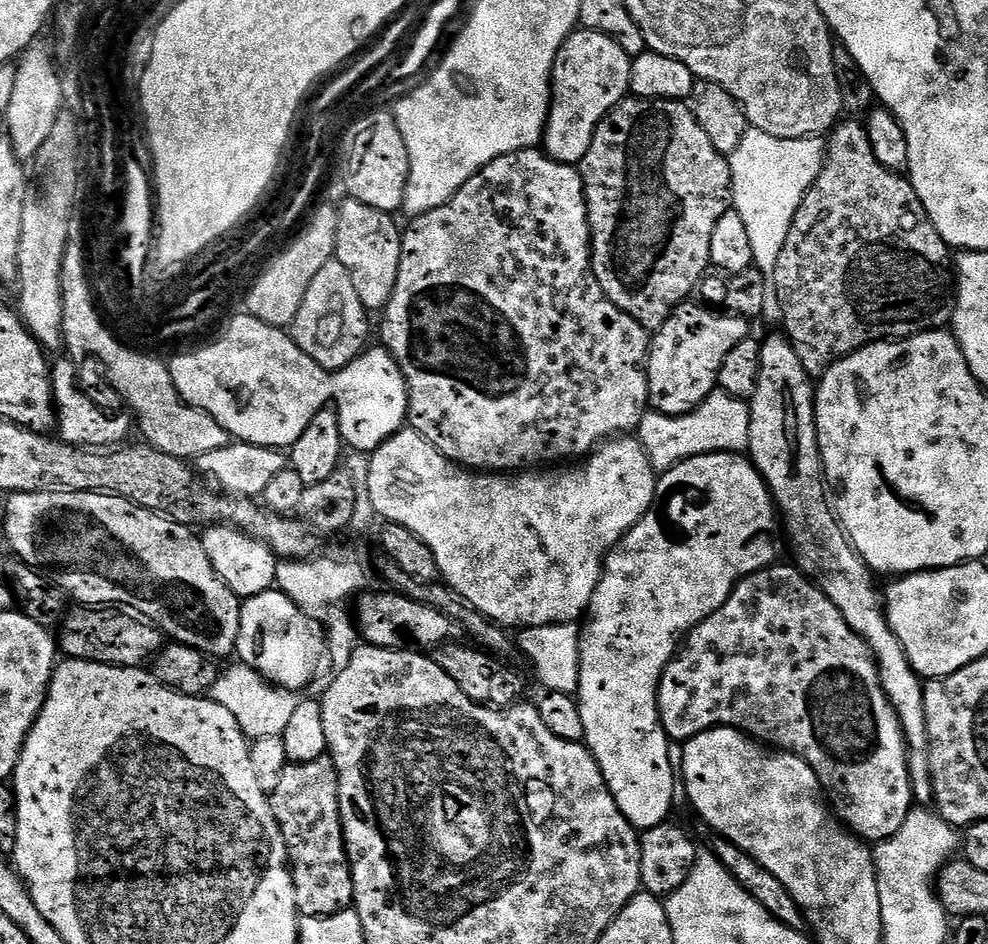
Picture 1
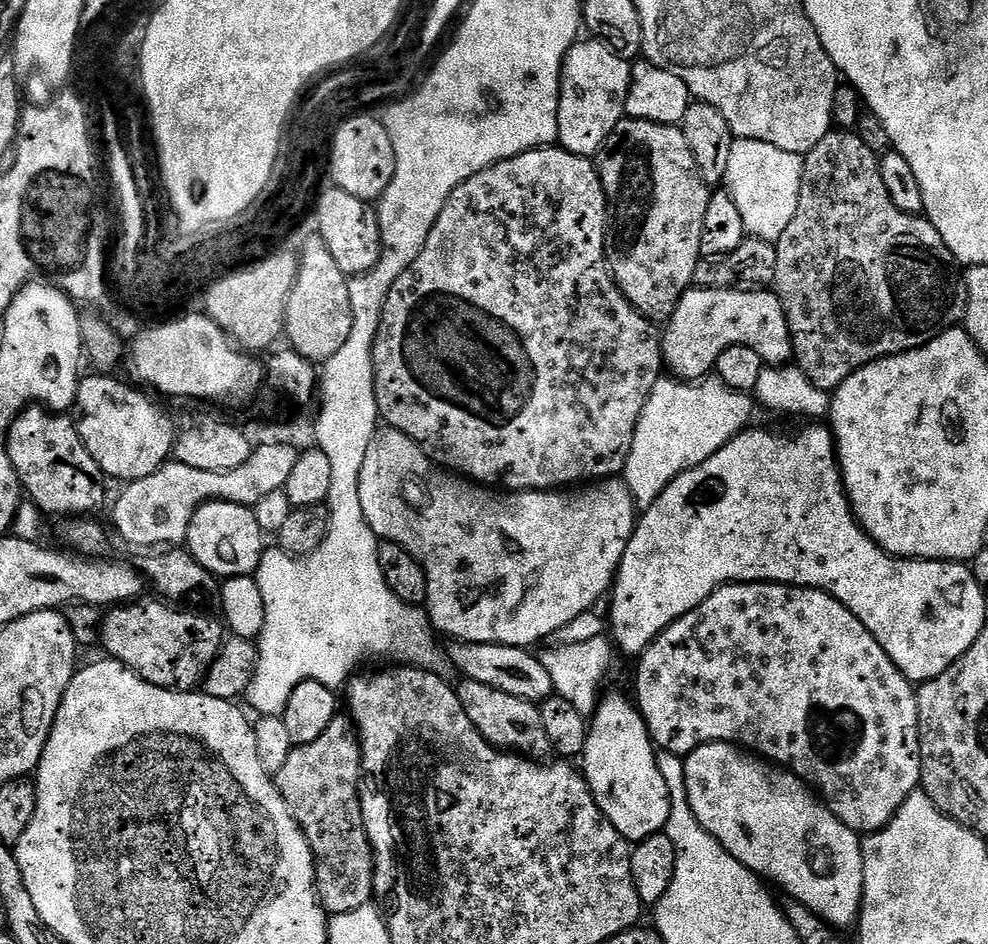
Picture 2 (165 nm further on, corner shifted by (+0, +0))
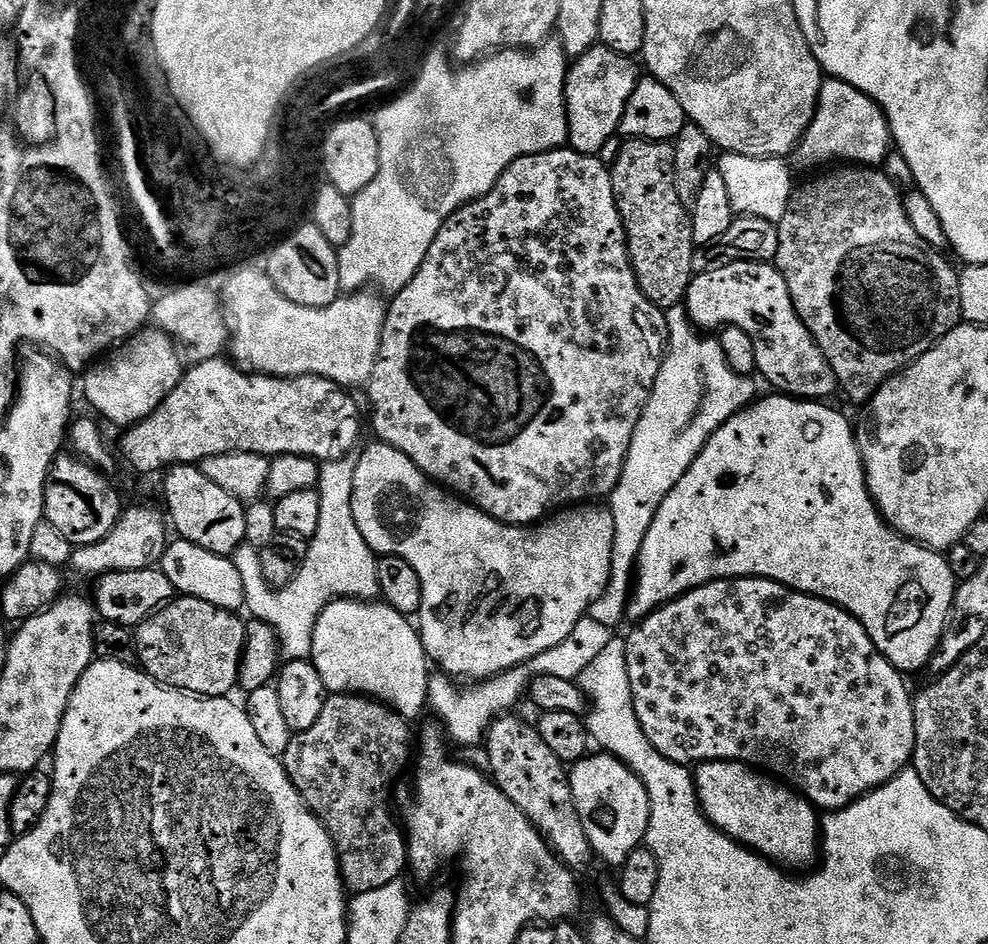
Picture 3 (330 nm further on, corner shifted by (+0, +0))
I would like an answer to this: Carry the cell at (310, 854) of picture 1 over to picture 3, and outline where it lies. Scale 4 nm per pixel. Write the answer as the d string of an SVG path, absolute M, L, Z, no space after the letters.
M359 694L351 695L329 695L322 706L322 714L318 714L318 722L310 726L310 730L298 732L293 735L290 746L286 746L282 763L290 782L298 790L298 794L306 802L306 806L322 822L322 826L330 834L332 844L336 848L336 857L340 860L340 877L344 880L344 887L349 893L365 892L366 890L378 890L390 882L401 879L408 868L408 841L403 827L396 825L392 817L392 808L388 803L392 800L392 783L400 776L404 763L411 761L414 756L414 732L411 732L409 721L405 720L395 708L375 699Z

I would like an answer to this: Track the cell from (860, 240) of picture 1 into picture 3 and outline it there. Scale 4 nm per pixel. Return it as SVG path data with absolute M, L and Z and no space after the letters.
M840 166L837 168L840 168L837 172L832 172L829 176L820 176L817 180L802 185L801 188L799 185L793 191L786 214L778 221L780 241L774 263L786 278L790 298L802 322L808 327L810 334L816 339L817 346L828 359L828 365L834 370L839 391L841 393L844 391L857 406L863 406L891 376L895 376L900 369L908 367L919 356L929 352L943 336L950 334L950 330L954 330L962 323L964 311L960 297L960 272L952 269L951 262L944 257L945 253L941 249L930 247L918 234L918 230L914 230L904 209L904 196L901 189L890 180L888 175L872 166Z

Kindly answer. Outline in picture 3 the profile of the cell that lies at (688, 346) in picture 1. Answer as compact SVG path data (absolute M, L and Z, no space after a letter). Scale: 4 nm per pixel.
M743 260L734 262L730 266L722 266L722 270L710 270L709 272L697 272L693 275L692 285L688 288L686 297L688 316L694 324L702 330L719 330L721 328L741 328L750 334L754 342L754 354L756 355L756 372L764 375L773 384L777 393L810 400L823 401L833 391L837 391L836 375L828 359L817 346L816 339L810 334L810 330L802 322L794 302L790 298L790 290L786 286L786 278L780 273L780 269L772 262L758 260Z

